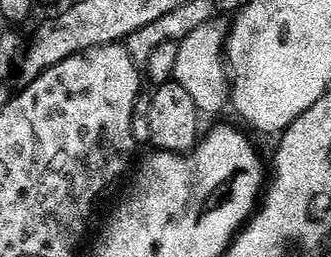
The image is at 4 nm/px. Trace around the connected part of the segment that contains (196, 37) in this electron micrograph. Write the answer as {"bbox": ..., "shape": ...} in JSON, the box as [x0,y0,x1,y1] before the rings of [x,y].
{"bbox":[173,20,232,115],"shape":[[[212,20],[208,24],[200,24],[200,28],[196,28],[196,32],[191,32],[189,36],[184,36],[184,40],[178,43],[179,52],[176,57],[176,66],[174,70],[173,81],[180,84],[180,88],[185,88],[188,96],[192,96],[192,100],[196,104],[199,115],[206,114],[222,114],[232,102],[232,79],[228,73],[228,63],[226,61],[226,40],[228,37],[227,23]]]}

